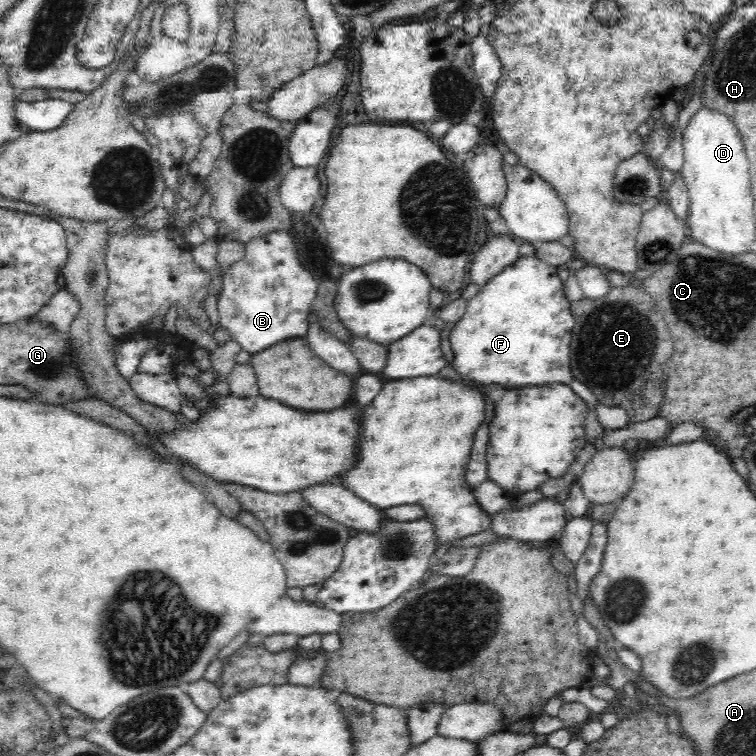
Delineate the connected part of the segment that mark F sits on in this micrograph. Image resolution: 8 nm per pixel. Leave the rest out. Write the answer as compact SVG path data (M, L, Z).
M520 256L512 265L502 268L486 286L479 288L478 294L468 301L466 312L461 320L454 324L448 340L455 354L453 364L447 372L458 377L468 376L483 385L500 384L505 388L522 387L532 384L544 385L559 382L568 385L576 396L587 402L589 410L599 406L595 395L571 375L570 342L571 331L575 328L571 302L566 297L565 282L558 276L560 268L549 266L536 256Z

